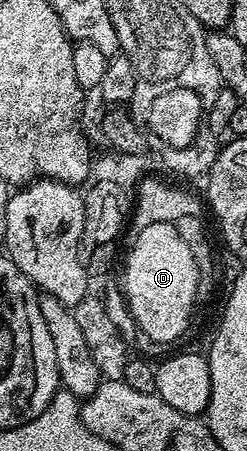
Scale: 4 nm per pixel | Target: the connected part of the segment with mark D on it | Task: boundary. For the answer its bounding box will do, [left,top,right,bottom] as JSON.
[123,223,197,343]

